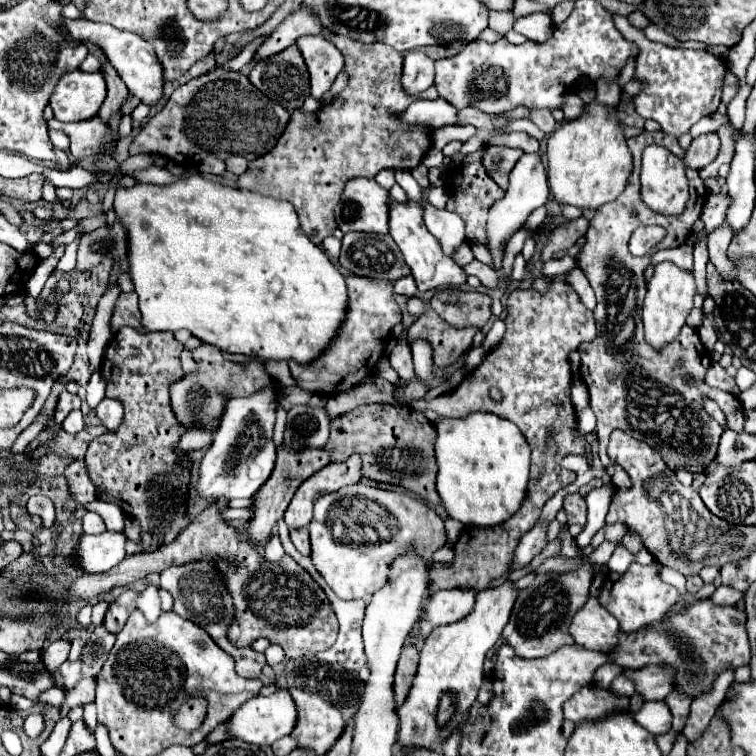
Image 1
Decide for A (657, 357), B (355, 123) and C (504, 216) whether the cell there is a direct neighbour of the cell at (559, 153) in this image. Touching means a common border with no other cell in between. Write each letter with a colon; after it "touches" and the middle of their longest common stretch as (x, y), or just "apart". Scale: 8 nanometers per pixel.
A: touches (628, 177)
B: apart
C: touches (547, 177)

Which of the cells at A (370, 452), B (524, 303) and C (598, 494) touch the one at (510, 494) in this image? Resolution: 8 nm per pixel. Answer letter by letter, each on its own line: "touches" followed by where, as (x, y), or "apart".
A: touches (436, 465)
B: touches (529, 457)
C: apart

